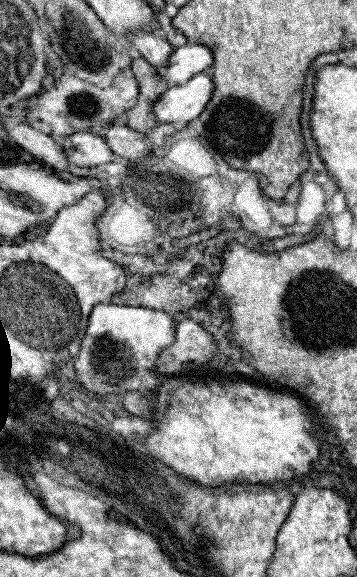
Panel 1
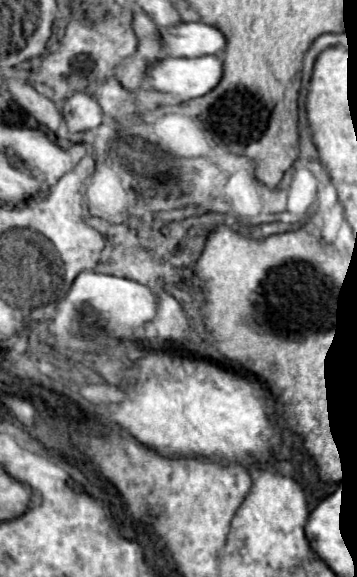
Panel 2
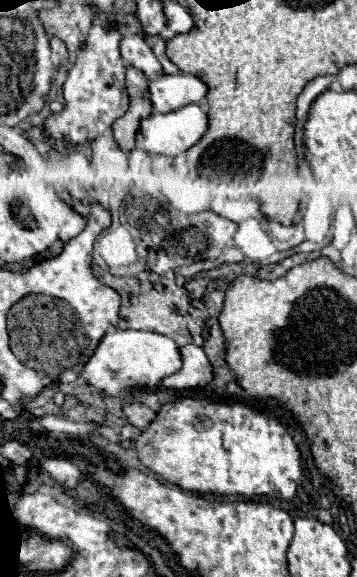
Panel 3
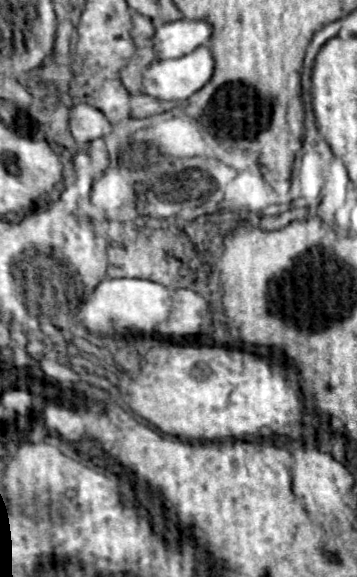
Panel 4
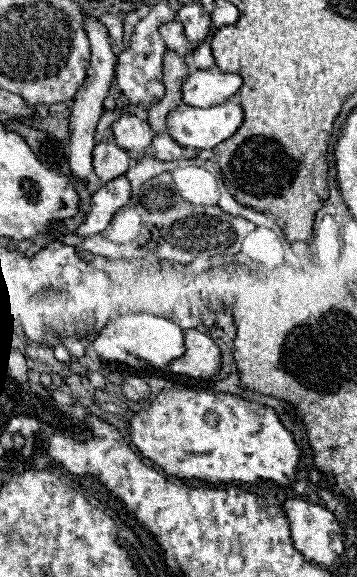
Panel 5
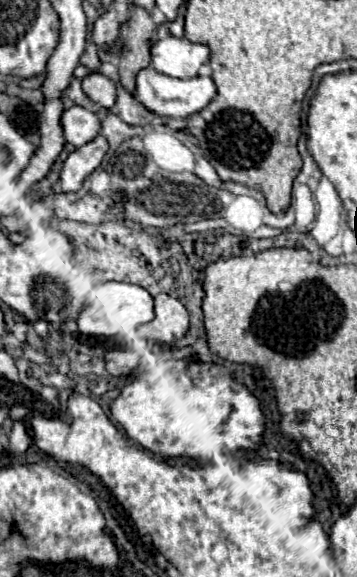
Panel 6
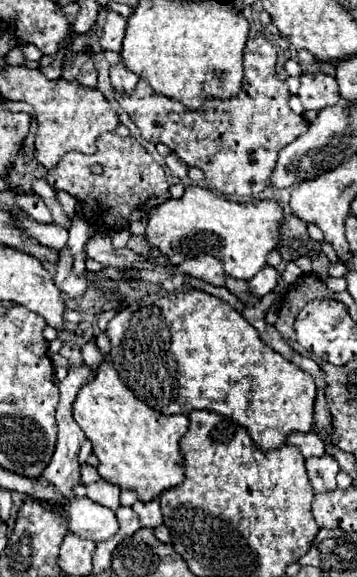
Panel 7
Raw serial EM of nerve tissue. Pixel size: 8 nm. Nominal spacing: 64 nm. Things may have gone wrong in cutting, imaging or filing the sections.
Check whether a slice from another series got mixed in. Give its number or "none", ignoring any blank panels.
7

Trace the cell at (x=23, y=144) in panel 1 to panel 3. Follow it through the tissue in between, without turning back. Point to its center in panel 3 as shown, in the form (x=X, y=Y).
(x=13, y=141)

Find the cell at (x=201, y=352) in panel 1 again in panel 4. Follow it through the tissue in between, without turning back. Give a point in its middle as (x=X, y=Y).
(x=191, y=312)

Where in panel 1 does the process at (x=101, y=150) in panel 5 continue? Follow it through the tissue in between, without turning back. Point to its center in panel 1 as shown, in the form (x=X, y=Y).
(x=86, y=149)

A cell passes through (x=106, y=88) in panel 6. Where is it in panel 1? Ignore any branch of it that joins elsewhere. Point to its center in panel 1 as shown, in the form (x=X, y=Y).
(x=129, y=144)

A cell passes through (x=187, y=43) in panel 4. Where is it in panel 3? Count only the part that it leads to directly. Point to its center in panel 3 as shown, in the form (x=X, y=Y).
(x=172, y=92)

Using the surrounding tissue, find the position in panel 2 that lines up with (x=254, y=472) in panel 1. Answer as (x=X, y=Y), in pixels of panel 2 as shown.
(x=213, y=453)

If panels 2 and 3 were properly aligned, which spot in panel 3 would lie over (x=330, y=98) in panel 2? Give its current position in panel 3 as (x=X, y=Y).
(x=331, y=133)

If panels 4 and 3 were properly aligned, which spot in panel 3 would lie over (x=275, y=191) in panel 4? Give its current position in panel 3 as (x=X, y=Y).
(x=275, y=240)

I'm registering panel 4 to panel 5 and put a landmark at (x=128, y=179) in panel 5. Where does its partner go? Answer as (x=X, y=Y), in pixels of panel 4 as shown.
(x=104, y=140)

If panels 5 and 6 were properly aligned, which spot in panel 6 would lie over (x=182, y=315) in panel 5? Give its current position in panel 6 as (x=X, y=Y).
(x=157, y=284)

